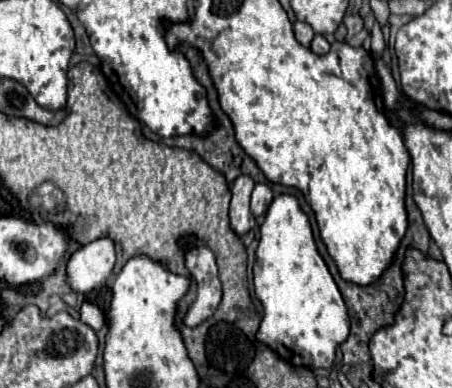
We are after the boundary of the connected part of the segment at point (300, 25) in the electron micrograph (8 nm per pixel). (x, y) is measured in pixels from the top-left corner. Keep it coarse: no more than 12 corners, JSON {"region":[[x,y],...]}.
{"region":[[295,21],[297,41],[309,47],[313,39],[313,29],[303,21]]}

